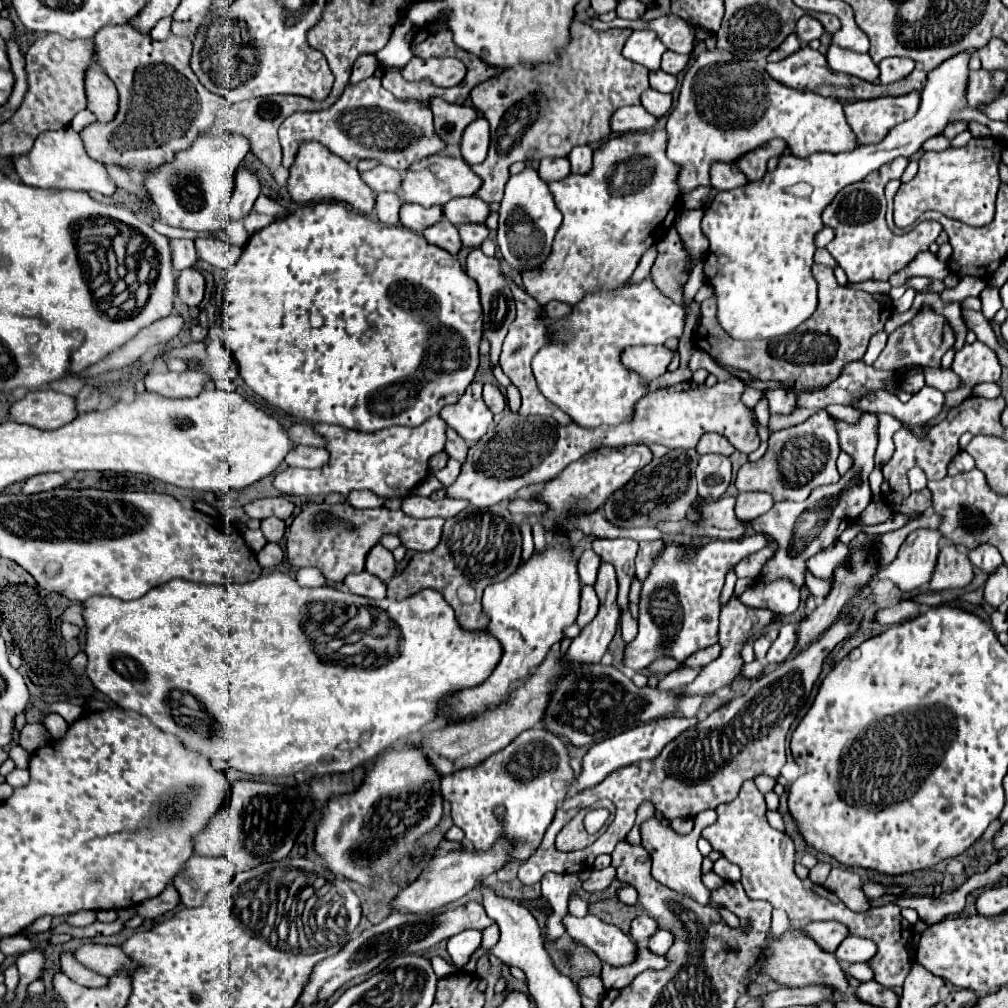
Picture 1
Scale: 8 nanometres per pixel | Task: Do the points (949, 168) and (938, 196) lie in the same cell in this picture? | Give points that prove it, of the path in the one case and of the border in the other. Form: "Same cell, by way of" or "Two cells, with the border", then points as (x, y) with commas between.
Same cell, by way of (944, 183)

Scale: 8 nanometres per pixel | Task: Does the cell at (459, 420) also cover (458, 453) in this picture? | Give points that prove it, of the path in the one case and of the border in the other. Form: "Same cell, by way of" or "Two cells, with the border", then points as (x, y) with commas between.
Two cells, with the border (449, 427), (453, 428), (462, 438), (464, 438), (464, 440), (467, 440), (470, 444)

